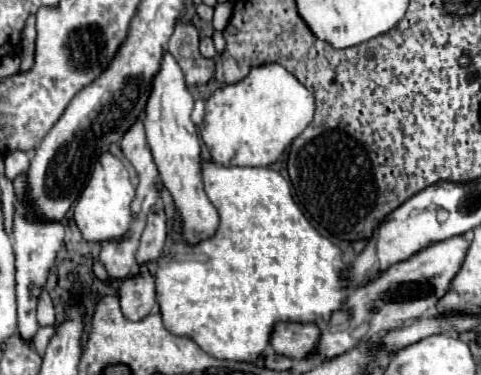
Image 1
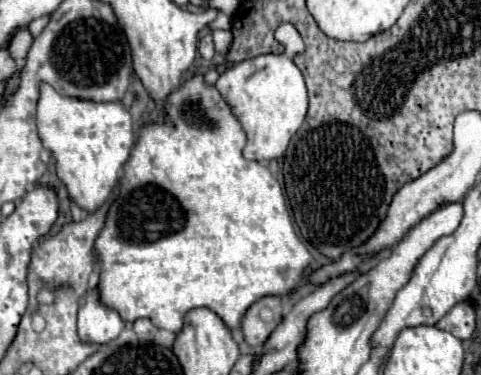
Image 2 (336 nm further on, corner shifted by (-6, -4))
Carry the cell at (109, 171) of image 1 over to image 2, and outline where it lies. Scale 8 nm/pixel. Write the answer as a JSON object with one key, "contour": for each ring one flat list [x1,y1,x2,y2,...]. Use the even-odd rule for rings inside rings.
{"contour":[[40,83,36,125,42,145,56,161,56,175,66,185,70,197,84,209,96,211,118,183,124,161,134,145,130,111,122,101,96,103,80,97,60,95,52,85]]}

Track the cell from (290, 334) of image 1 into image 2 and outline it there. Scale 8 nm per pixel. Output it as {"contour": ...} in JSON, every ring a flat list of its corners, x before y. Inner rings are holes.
{"contour":[[268,295,248,307,248,311,242,317,240,329,244,333,246,343,260,349,280,321,282,321,282,301,280,297]]}

